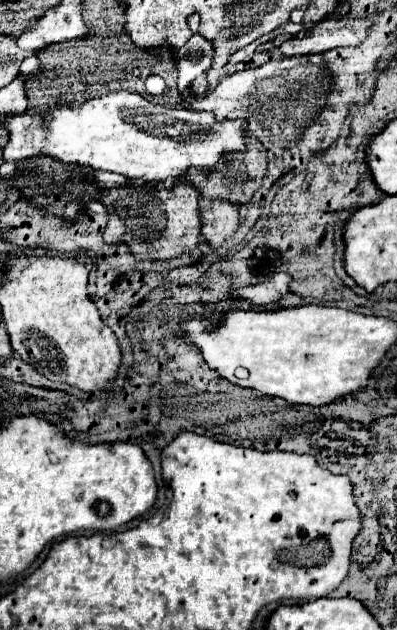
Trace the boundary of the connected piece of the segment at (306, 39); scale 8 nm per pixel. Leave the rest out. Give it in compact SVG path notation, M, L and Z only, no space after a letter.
M325 18L311 30L293 36L291 40L277 46L285 58L303 54L321 54L337 46L359 46L371 30L371 18L367 20L337 20Z

